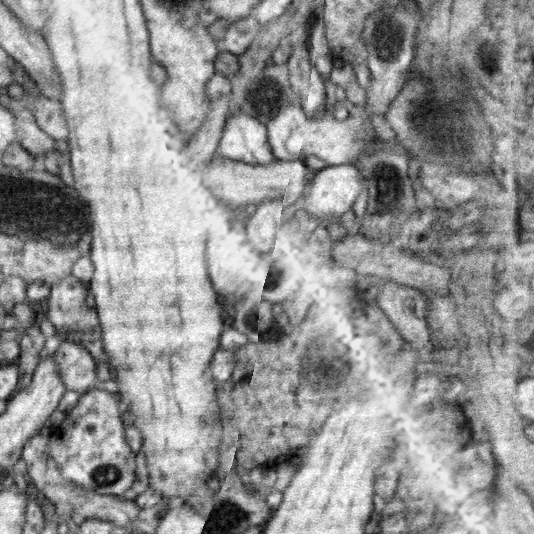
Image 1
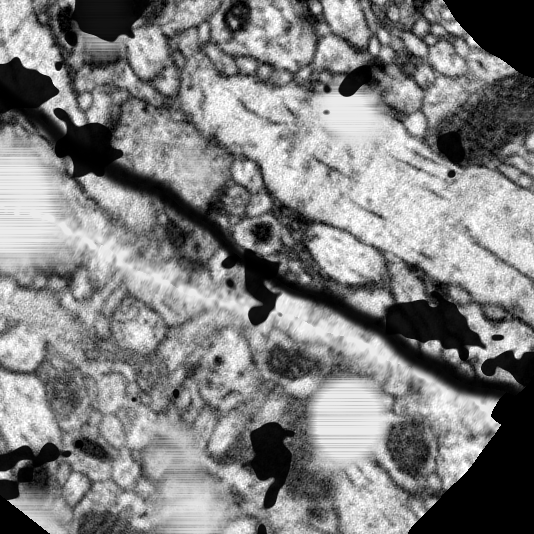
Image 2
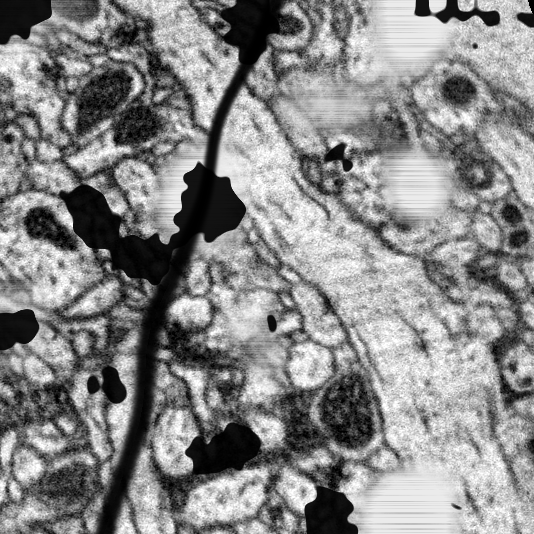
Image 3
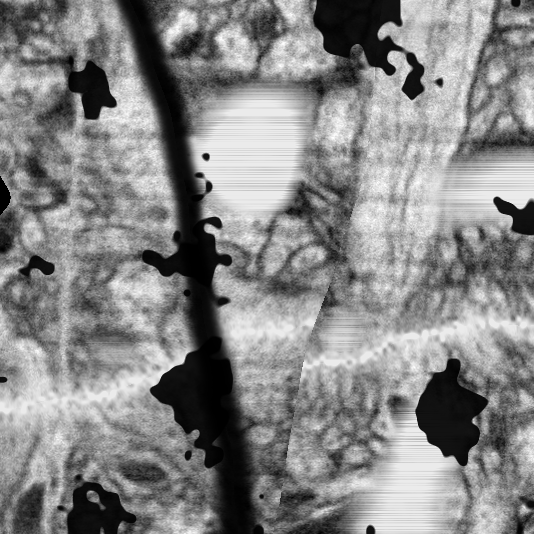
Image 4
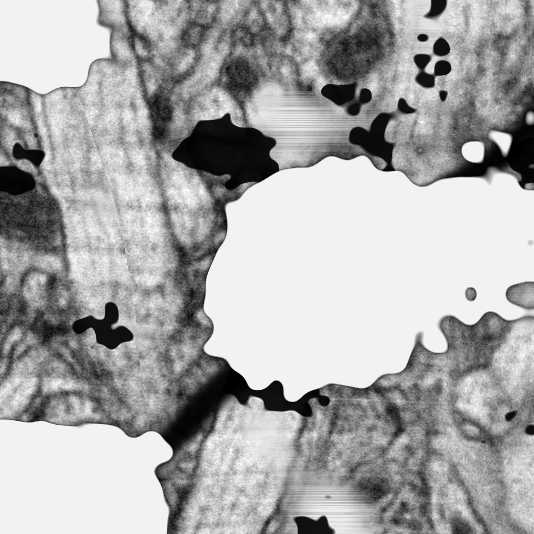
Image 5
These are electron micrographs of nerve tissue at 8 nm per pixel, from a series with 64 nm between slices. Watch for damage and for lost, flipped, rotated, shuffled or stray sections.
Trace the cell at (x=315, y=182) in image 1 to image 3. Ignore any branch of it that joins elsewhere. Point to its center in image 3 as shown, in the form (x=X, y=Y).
(x=311, y=363)

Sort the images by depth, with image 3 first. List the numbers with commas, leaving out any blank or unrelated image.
3, 4, 5, 2, 1

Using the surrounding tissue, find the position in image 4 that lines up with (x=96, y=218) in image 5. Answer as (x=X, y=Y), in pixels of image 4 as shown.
(x=414, y=171)

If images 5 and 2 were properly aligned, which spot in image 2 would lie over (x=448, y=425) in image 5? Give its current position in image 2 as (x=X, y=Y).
(x=12, y=309)

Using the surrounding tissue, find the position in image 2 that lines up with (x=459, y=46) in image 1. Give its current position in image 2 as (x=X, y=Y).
(x=351, y=498)

